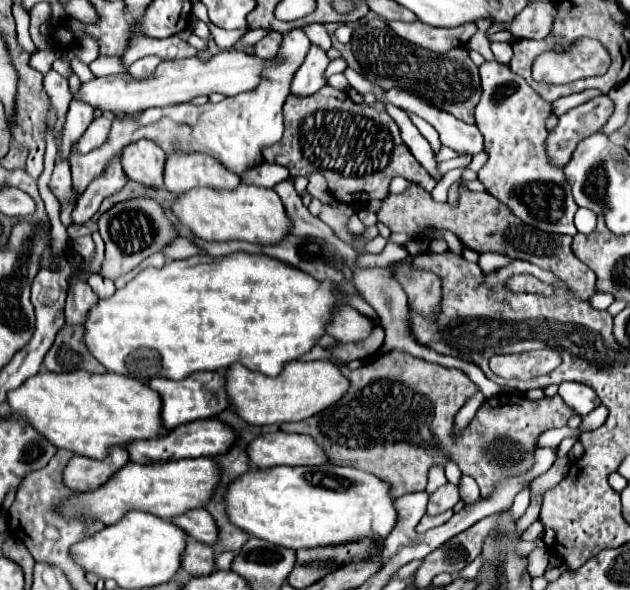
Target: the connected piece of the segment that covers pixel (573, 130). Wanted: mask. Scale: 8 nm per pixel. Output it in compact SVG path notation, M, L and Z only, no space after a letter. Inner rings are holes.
M602 95L560 115L558 125L550 131L546 139L546 155L550 165L562 169L570 161L576 143L600 131L610 119L612 111L614 101L608 95Z

